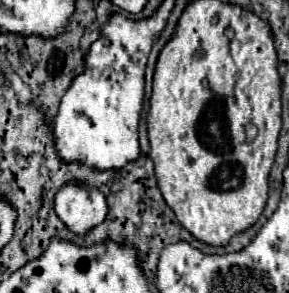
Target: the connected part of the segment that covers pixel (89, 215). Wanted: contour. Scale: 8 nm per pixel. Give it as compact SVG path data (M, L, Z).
M66 182L54 196L58 218L76 234L86 234L106 218L106 198L98 188Z

